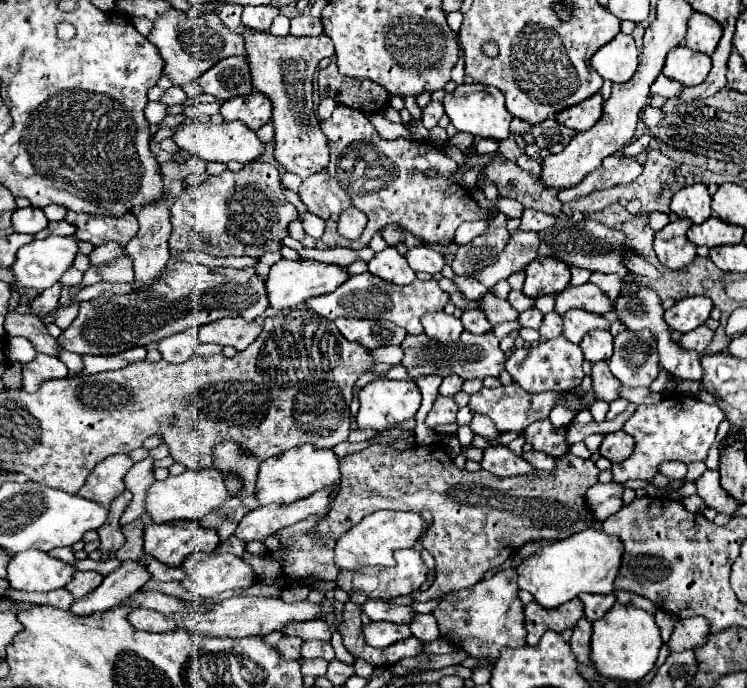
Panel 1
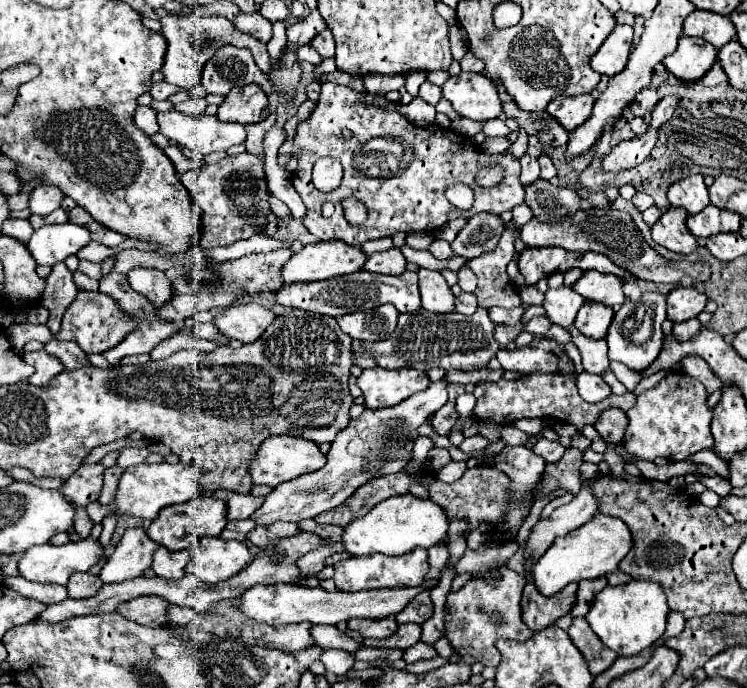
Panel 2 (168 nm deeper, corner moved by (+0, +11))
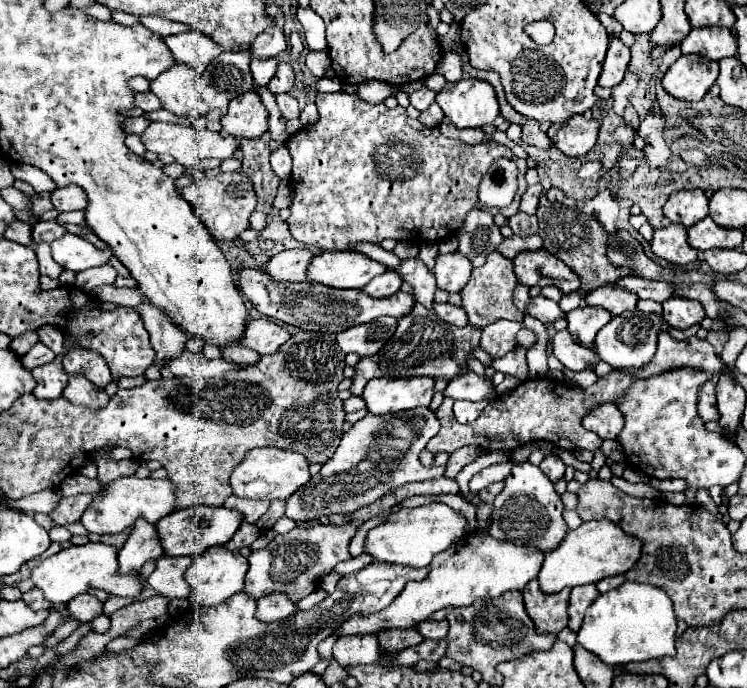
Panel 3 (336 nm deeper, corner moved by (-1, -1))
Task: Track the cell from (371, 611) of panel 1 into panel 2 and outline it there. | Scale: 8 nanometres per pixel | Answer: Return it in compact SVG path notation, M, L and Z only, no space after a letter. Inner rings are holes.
M421 592L409 606L405 606L397 616L395 620L399 624L403 622L415 622L415 624L423 624L425 620L429 620L429 616L433 616L433 602L429 598L429 592Z

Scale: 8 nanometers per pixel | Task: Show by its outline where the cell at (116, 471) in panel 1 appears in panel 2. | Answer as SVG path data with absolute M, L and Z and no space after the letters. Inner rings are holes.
M91 464L91 466L81 466L65 484L59 488L61 494L67 500L75 500L77 508L85 508L87 504L95 502L99 498L101 486L103 486L103 466L101 464Z

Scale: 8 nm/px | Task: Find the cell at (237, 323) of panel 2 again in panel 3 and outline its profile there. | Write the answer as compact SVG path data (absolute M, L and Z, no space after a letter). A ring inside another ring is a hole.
M258 318L258 320L248 320L236 346L252 348L258 354L274 354L278 346L284 344L288 338L290 332L286 328L268 318Z

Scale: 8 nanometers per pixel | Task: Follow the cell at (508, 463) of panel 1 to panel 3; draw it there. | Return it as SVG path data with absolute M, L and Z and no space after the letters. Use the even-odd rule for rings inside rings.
M530 462L514 464L512 472L504 480L504 490L494 500L492 524L488 534L496 540L514 542L518 546L536 546L544 552L550 552L562 542L568 532L566 522L562 520L562 512L562 500L556 494L550 478Z

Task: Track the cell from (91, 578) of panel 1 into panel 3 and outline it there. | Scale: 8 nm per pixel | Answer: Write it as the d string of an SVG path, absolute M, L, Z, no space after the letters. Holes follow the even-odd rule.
M86 592L86 594L78 594L76 598L72 598L66 608L72 618L76 618L80 622L90 622L92 618L102 614L102 606L104 604L96 596Z

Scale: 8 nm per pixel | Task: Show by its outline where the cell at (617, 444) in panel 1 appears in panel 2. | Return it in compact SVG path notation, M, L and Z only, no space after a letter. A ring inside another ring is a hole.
M615 406L609 410L603 410L595 422L595 430L601 434L605 442L611 442L611 444L621 444L625 428L627 428L627 416L621 408L615 408Z

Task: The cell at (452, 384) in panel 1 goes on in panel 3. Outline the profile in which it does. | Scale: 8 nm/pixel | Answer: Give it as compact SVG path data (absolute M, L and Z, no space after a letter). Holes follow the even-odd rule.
M412 408L398 416L370 416L356 422L340 440L334 456L322 464L322 470L298 488L288 500L284 516L294 522L312 520L330 514L352 514L380 500L392 488L408 482L424 482L444 475L445 466L424 468L418 454L430 438L440 432L440 420L430 408Z

